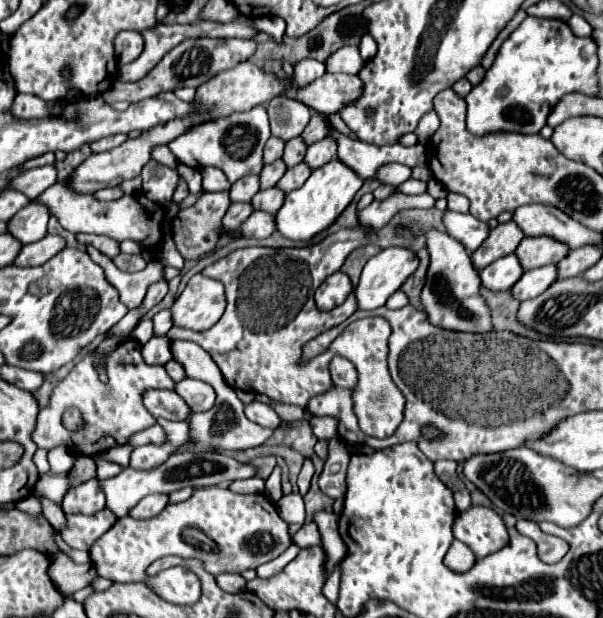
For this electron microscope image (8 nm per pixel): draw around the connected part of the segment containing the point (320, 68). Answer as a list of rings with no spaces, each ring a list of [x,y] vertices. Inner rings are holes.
[[[303,59],[295,65],[295,73],[293,73],[293,85],[297,89],[303,89],[307,87],[309,83],[313,83],[315,79],[319,79],[321,75],[325,75],[327,69],[325,69],[325,63],[321,61],[315,61],[315,59]]]

